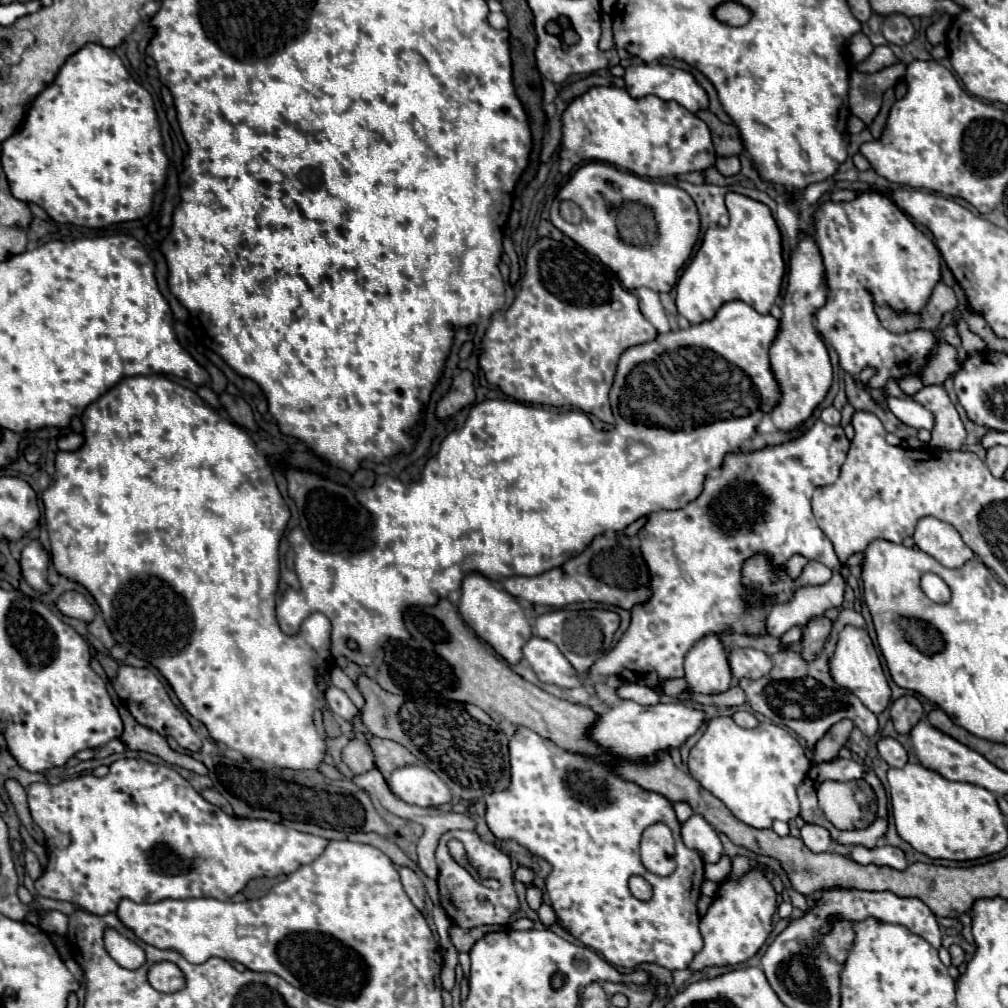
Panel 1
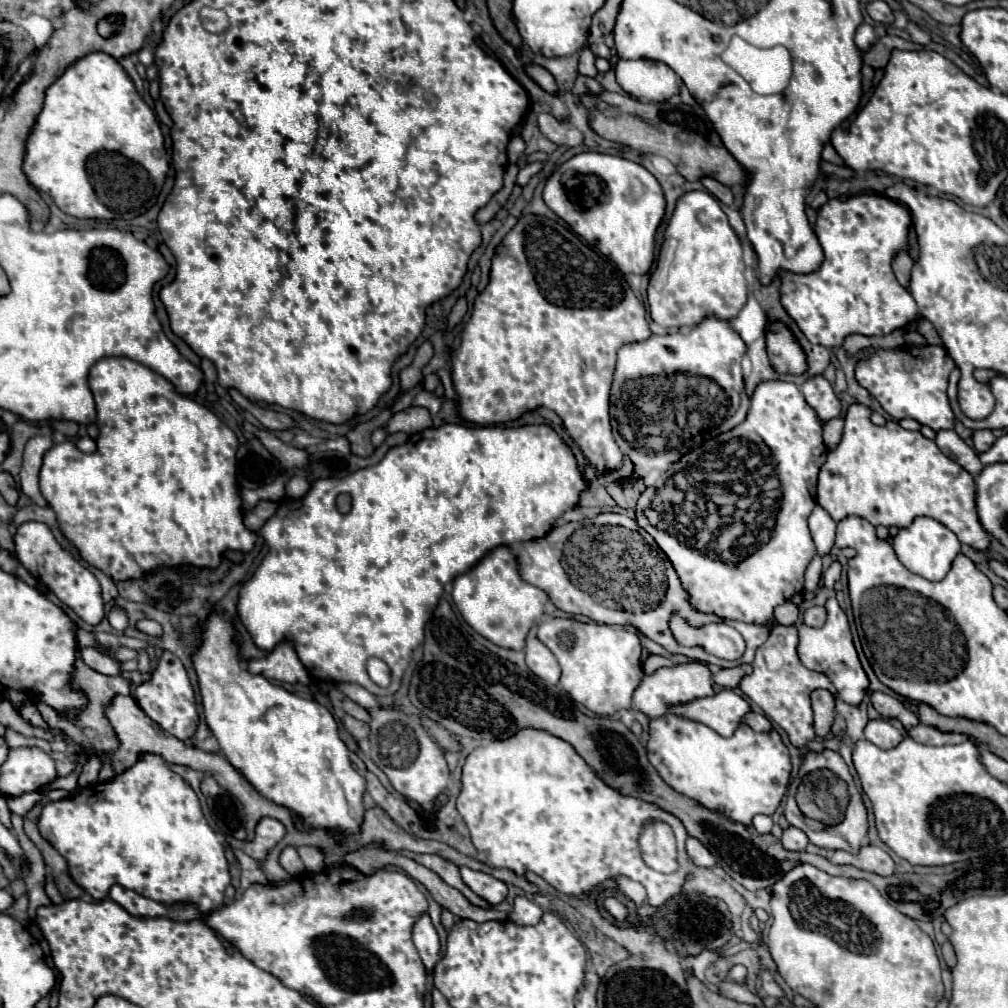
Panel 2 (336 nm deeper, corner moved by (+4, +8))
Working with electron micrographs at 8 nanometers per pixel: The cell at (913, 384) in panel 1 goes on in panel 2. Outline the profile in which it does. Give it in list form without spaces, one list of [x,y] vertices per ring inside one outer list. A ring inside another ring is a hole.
[[[852,404],[846,412],[844,420],[844,436],[836,450],[828,452],[828,458],[822,466],[818,478],[818,504],[828,510],[828,514],[840,522],[844,516],[860,516],[870,524],[878,526],[896,526],[906,528],[912,524],[916,516],[928,516],[950,528],[960,542],[970,544],[974,548],[986,550],[990,546],[988,534],[980,528],[980,520],[976,516],[976,486],[974,478],[968,476],[954,460],[948,460],[936,446],[934,440],[924,438],[920,432],[904,430],[900,424],[884,424],[874,426],[870,422],[870,410],[864,404]]]

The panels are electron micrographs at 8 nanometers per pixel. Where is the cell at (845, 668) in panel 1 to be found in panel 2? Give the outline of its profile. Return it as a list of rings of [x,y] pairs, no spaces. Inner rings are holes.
[[[828,598],[826,602],[826,612],[828,620],[822,628],[800,628],[800,660],[804,660],[806,668],[812,668],[816,672],[824,672],[832,678],[832,684],[838,692],[838,696],[846,704],[860,704],[862,698],[866,696],[868,690],[868,676],[862,670],[862,664],[858,660],[858,654],[852,644],[852,634],[850,634],[850,624],[840,608],[836,598]]]

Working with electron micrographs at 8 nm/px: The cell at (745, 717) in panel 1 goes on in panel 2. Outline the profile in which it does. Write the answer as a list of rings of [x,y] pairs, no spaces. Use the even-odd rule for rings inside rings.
[[[750,712],[744,722],[746,722],[752,730],[756,730],[756,732],[770,732],[770,730],[772,730],[770,720],[768,720],[764,714],[758,714],[758,712]]]

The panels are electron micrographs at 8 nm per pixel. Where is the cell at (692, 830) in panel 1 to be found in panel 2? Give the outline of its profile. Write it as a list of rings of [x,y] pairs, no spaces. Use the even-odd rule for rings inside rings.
[[[688,838],[688,840],[686,840],[686,852],[688,852],[690,860],[692,860],[696,866],[700,866],[700,868],[712,868],[712,866],[716,864],[714,856],[700,844],[700,840]]]

